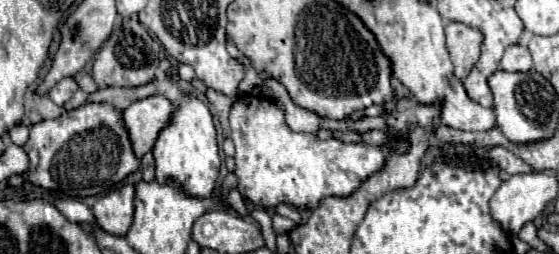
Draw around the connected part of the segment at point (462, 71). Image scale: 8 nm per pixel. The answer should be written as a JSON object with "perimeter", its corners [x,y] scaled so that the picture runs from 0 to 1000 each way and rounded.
{"perimeter":[[[801,91],[798,98],[798,161],[801,209],[812,248],[812,295],[830,319],[859,224],[859,122],[830,98],[830,91]]]}

